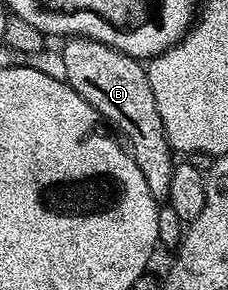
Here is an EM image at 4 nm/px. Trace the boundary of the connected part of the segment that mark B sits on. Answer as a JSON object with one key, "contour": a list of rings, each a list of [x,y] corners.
{"contour":[[[71,37],[60,50],[67,71],[66,84],[71,85],[97,111],[103,122],[111,121],[119,129],[117,132],[124,138],[134,162],[144,174],[148,191],[152,191],[154,197],[165,199],[172,184],[176,157],[164,135],[160,111],[156,111],[152,87],[148,87],[145,64],[137,57],[129,57],[87,37]]]}

